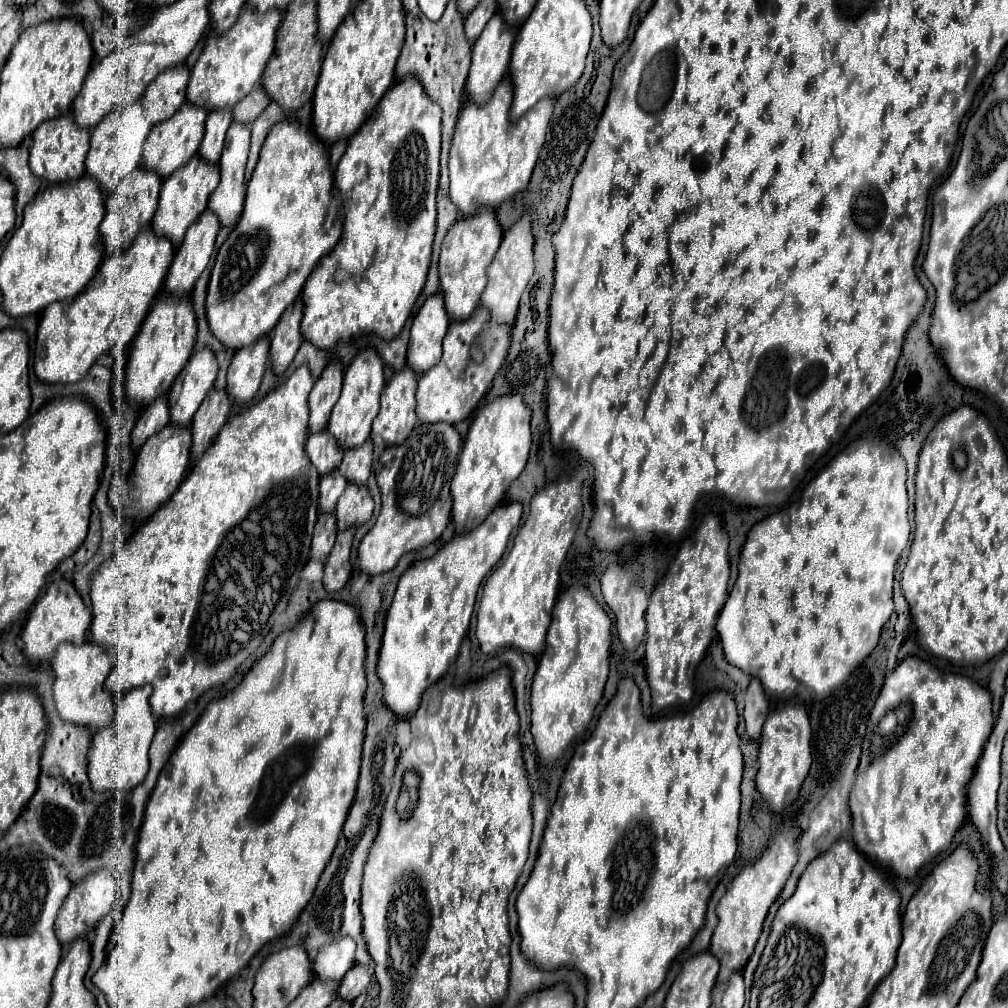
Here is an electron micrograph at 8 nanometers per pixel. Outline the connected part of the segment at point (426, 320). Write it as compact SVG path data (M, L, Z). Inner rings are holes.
M441 293L425 299L411 325L411 341L407 349L407 365L423 373L441 359L441 341L447 333L449 317Z

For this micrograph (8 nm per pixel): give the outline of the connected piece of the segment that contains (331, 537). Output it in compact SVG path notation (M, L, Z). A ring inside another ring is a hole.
M321 513L317 517L315 533L313 533L313 545L311 545L311 557L317 561L325 561L337 535L337 519L333 513Z

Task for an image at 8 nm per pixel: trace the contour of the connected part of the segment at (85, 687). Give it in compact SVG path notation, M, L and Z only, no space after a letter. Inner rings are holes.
M91 641L83 645L61 643L51 661L51 667L57 675L57 681L53 685L53 697L59 717L75 725L85 725L91 731L103 729L111 721L113 711L113 699L105 689L105 679L113 667L111 657L107 657L107 647Z

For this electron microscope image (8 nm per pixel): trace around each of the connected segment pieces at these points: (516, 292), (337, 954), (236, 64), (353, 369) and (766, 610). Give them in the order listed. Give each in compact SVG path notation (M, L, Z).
M523 215L505 235L501 247L489 267L489 283L481 295L481 305L489 309L493 323L513 323L519 307L521 293L525 291L531 275L533 275L533 231L531 217Z
M341 937L319 949L313 963L313 971L321 979L335 979L339 983L343 975L355 965L355 941L351 937Z
M245 5L239 13L237 23L227 33L221 33L215 39L205 41L205 47L191 71L187 101L203 103L203 107L211 111L219 107L233 107L241 99L245 99L263 77L263 71L275 51L275 39L281 21L281 11L279 15L257 15L249 5Z
M363 349L359 351L353 361L349 363L349 367L345 369L345 379L343 379L343 391L339 401L333 407L327 431L331 431L331 435L337 439L337 443L343 449L351 449L351 447L359 447L359 443L365 443L365 439L371 433L371 423L379 413L379 395L381 389L385 385L385 377L383 377L383 361L377 355L375 349Z
M863 433L861 437L853 439L851 443L847 443L843 447L843 451L816 476L816 474L824 467L814 464L808 474L809 485L801 491L801 499L799 503L792 503L787 509L783 509L778 513L770 515L767 519L755 523L751 527L751 531L747 533L747 541L741 549L741 557L739 557L739 575L737 581L727 597L727 603L723 607L723 611L719 613L717 619L717 633L723 645L723 653L725 659L741 669L743 673L757 677L767 695L781 695L781 697L789 697L789 695L813 695L813 697L825 697L827 693L831 693L833 689L837 689L841 683L847 681L847 677L851 675L851 671L865 661L865 657L875 649L881 629L887 623L889 615L893 613L893 575L895 575L895 565L901 557L901 551L907 545L909 539L909 519L907 519L907 489L905 489L905 479L907 479L907 471L905 471L905 461L899 455L899 451L887 443L885 439L881 439L875 433Z

